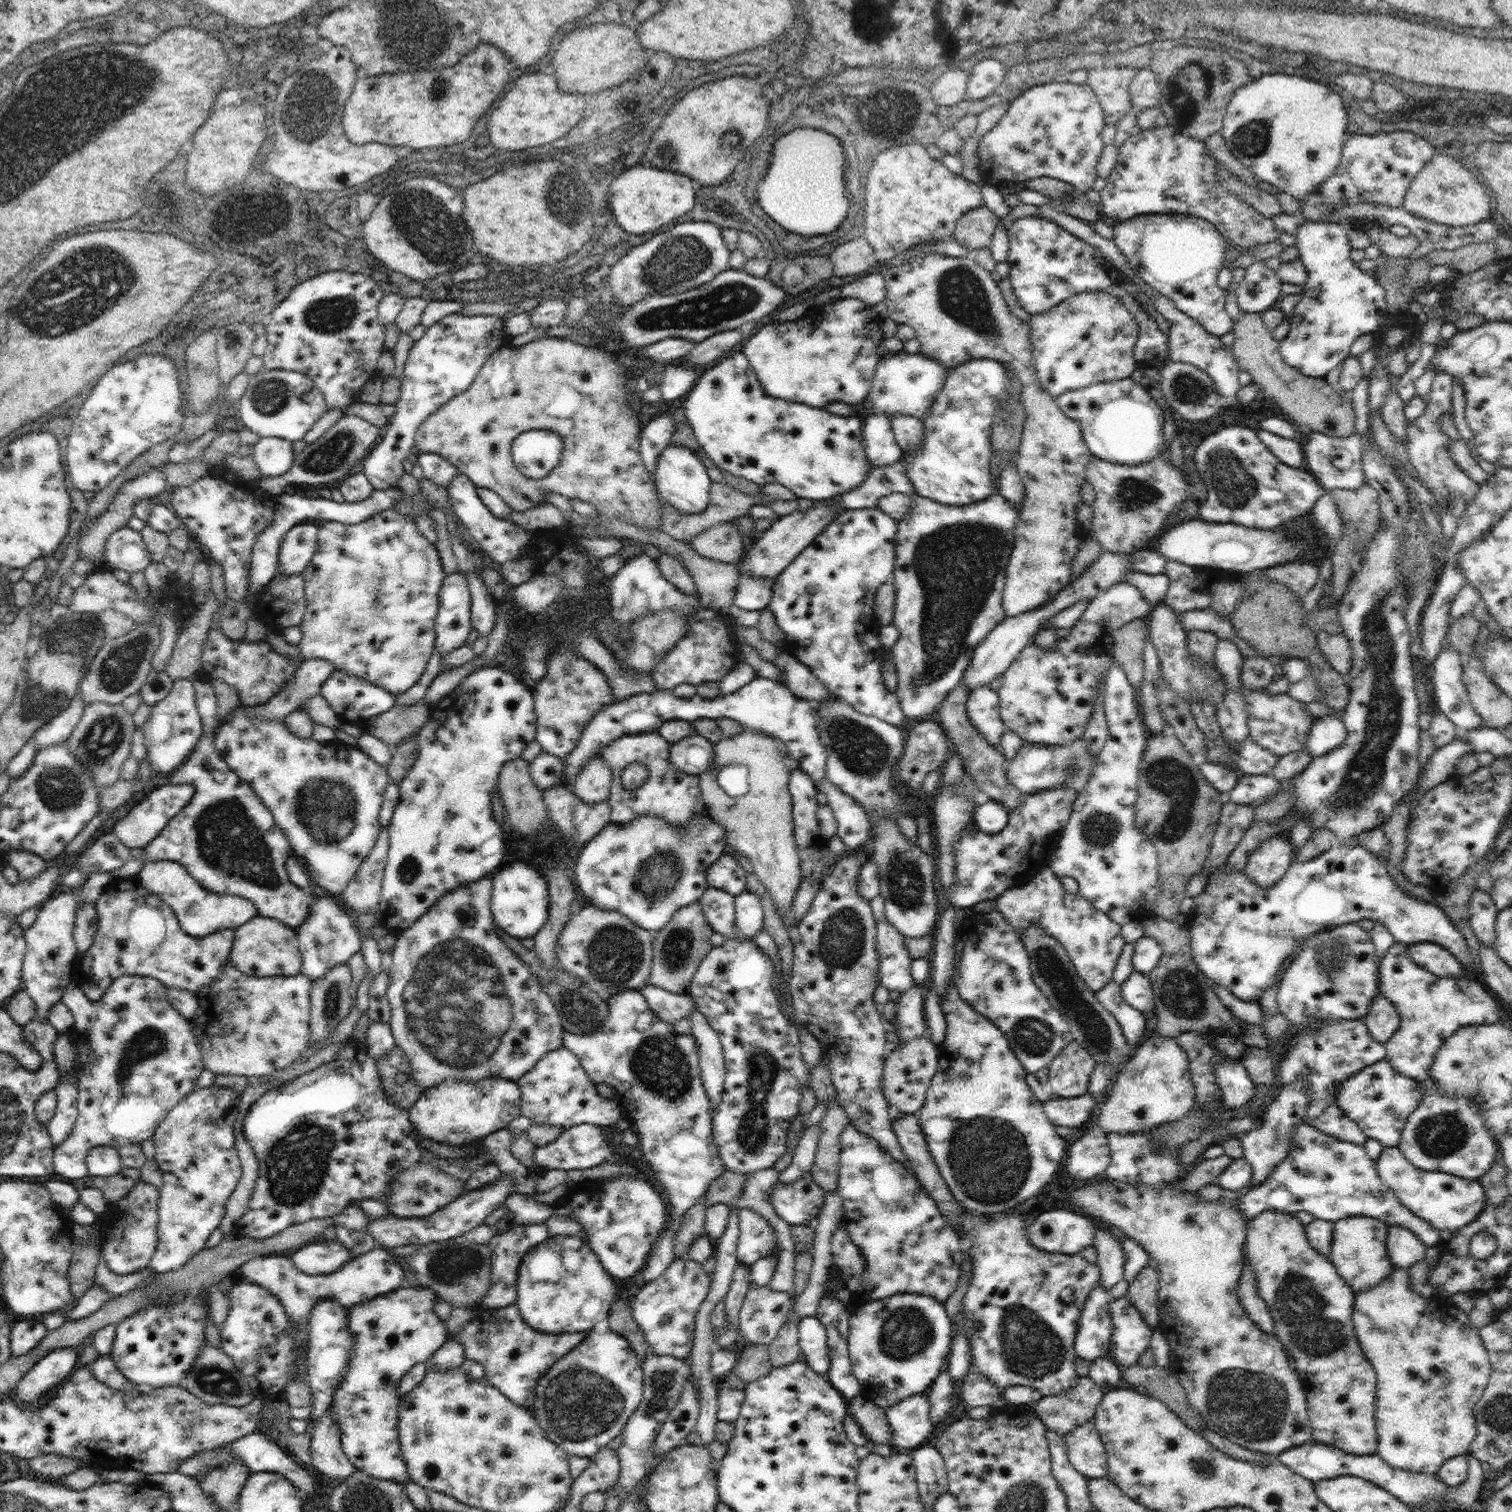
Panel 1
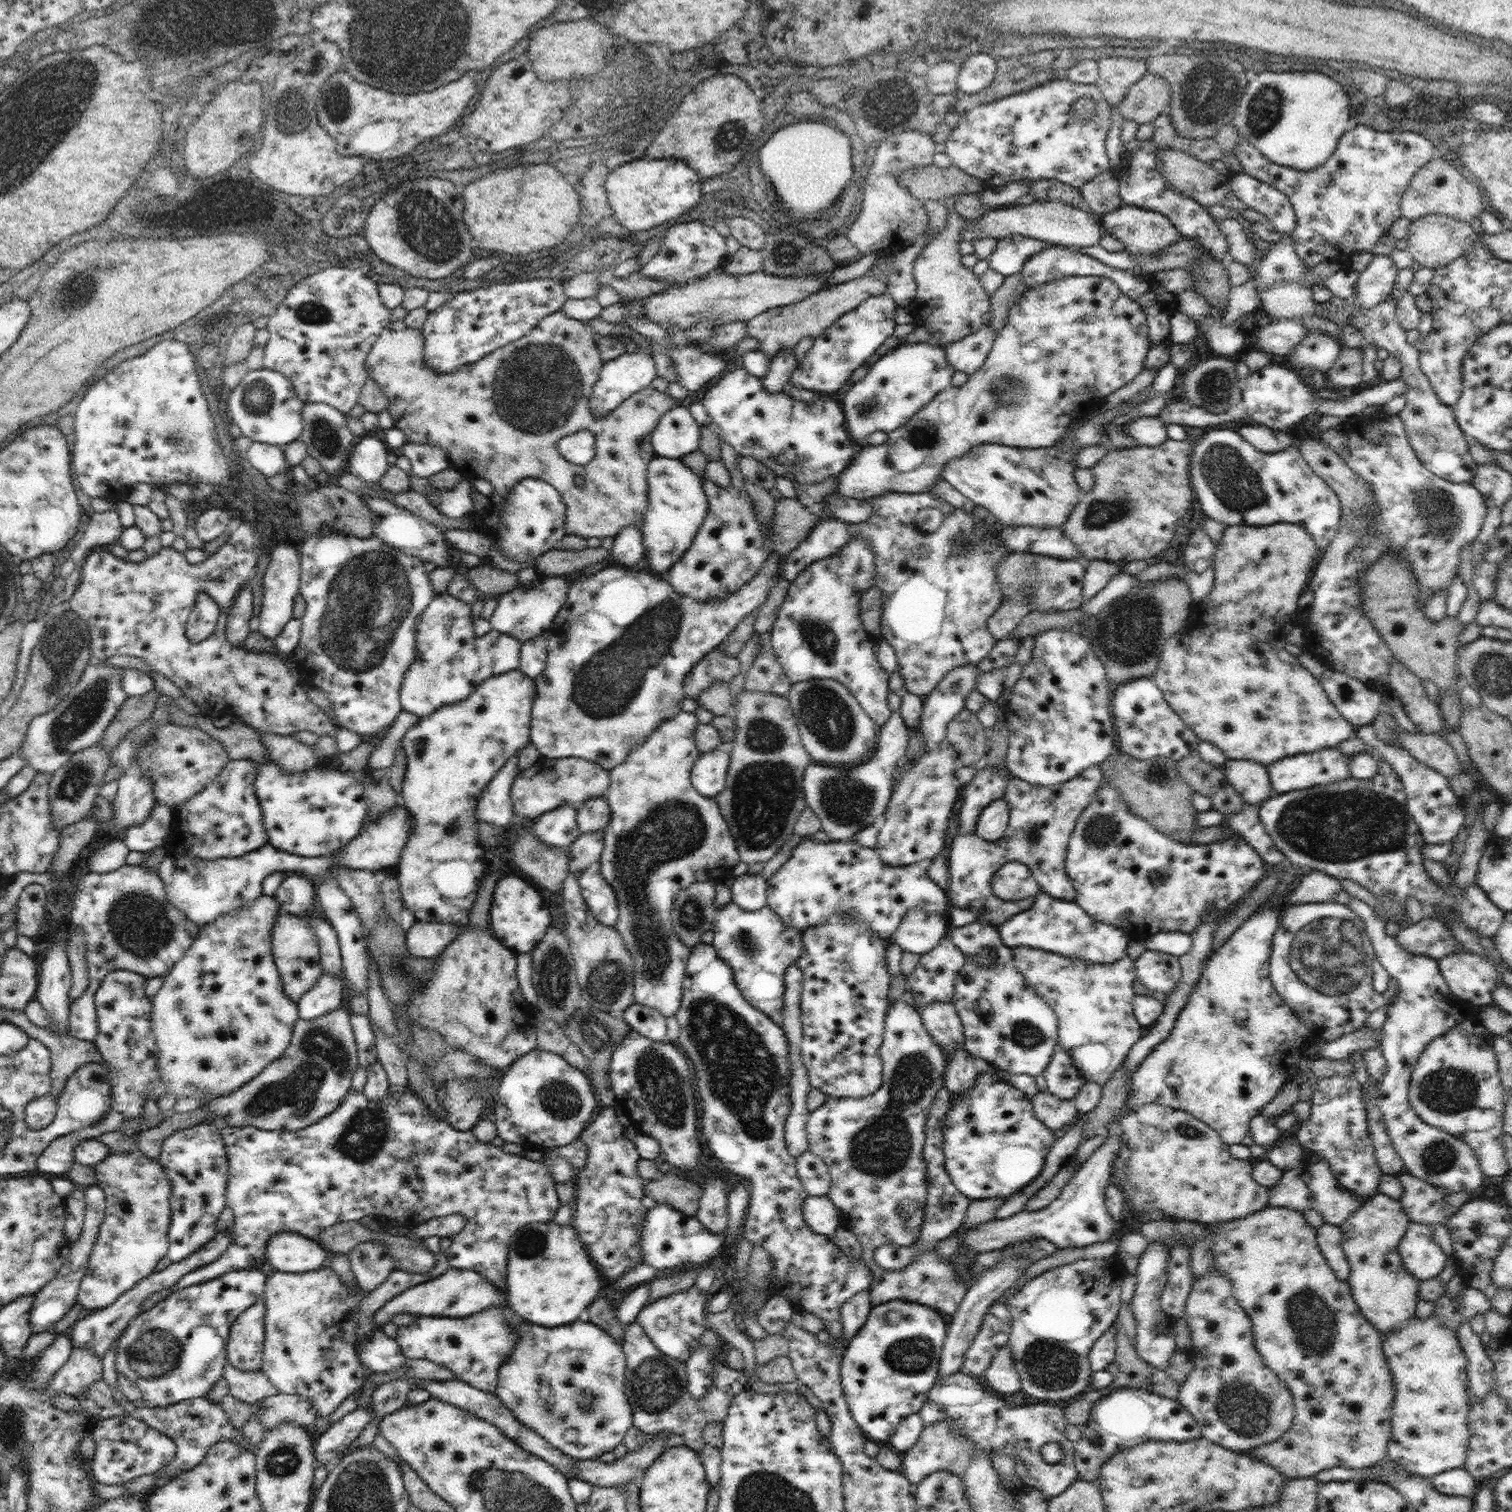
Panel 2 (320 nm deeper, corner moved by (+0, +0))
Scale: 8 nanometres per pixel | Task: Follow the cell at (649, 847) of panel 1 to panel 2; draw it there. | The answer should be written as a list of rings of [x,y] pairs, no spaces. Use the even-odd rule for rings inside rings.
[[[599,864],[580,873],[578,882],[588,910],[604,926],[614,926],[619,913],[617,898],[610,884],[602,877]]]

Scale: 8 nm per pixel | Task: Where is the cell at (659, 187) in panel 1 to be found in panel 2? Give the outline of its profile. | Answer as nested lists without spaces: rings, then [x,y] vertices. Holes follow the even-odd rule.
[[[634,160],[606,178],[607,200],[618,222],[628,230],[650,230],[692,210],[700,201],[700,178],[680,160]]]

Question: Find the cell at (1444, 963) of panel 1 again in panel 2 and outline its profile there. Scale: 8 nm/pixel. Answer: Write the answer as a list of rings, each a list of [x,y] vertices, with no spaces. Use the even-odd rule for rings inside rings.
[[[1467,951],[1451,953],[1437,960],[1449,989],[1458,999],[1469,1001],[1478,1008],[1493,1002],[1493,990],[1500,974],[1486,955]]]

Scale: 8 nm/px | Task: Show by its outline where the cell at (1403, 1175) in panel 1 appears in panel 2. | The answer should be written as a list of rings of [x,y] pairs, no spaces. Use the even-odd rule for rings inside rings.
[[[1405,1170],[1396,1176],[1403,1186],[1403,1195],[1399,1201],[1410,1222],[1430,1226],[1446,1224],[1453,1209],[1452,1204],[1446,1205],[1446,1190],[1432,1186]]]

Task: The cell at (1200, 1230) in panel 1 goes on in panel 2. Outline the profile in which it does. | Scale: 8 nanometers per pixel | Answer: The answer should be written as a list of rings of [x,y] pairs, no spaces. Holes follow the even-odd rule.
[[[1215,1266],[1194,1279],[1184,1317],[1192,1339],[1186,1354],[1195,1365],[1179,1387],[1178,1401],[1195,1418],[1201,1436],[1241,1452],[1277,1441],[1292,1426],[1293,1396],[1258,1355],[1252,1322],[1234,1298],[1232,1281]]]

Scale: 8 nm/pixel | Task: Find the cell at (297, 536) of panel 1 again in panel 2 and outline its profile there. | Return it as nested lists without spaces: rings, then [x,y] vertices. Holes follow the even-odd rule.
[[[276,543],[273,547],[270,564],[263,579],[263,600],[259,632],[270,642],[274,641],[286,624],[293,618],[294,598],[300,592],[301,557],[299,549],[291,544]]]

